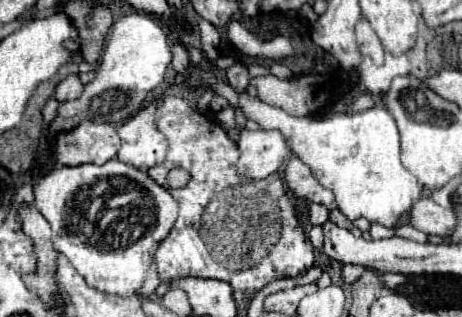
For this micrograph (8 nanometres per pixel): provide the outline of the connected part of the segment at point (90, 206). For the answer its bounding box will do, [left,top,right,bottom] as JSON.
[35,159,177,299]

